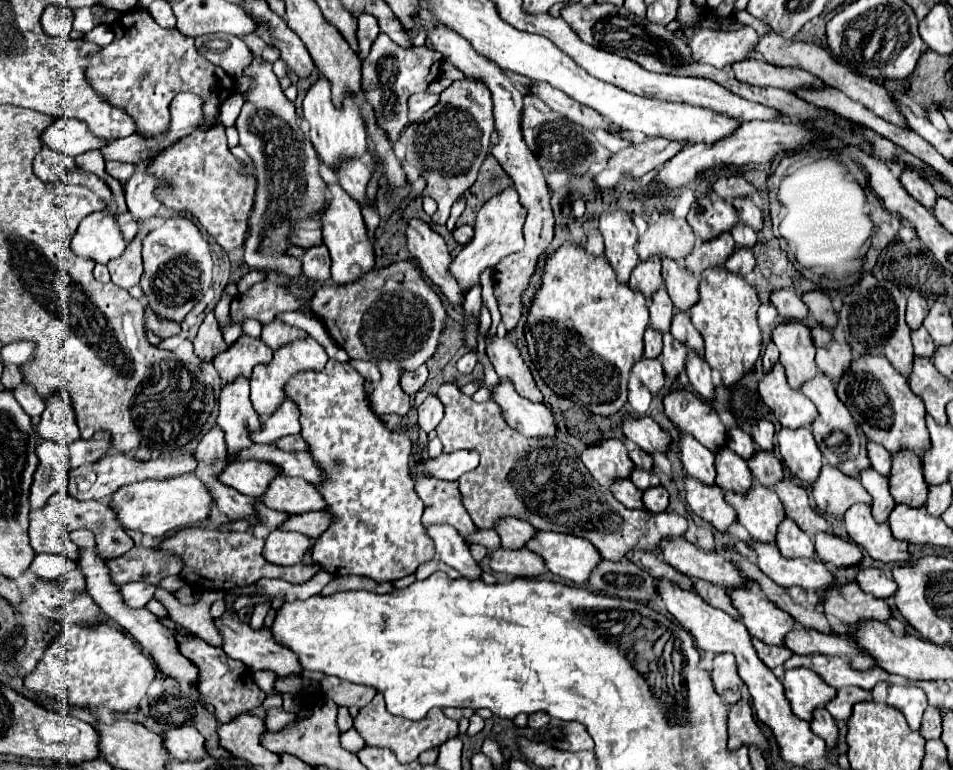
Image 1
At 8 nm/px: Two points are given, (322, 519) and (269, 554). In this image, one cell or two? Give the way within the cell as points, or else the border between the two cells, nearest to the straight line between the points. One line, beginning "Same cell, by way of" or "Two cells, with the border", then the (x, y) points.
Two cells, with the border (279, 527), (279, 529), (283, 531), (297, 532), (303, 534), (304, 536), (308, 536), (308, 538), (311, 538), (314, 541)

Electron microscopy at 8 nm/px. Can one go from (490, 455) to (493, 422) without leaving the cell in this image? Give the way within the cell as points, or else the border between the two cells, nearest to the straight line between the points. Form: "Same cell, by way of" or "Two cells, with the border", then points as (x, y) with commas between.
Same cell, by way of (485, 439)

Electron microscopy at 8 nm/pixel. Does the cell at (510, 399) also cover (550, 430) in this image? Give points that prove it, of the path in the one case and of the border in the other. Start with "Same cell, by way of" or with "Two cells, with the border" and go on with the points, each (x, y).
Same cell, by way of (528, 418)

